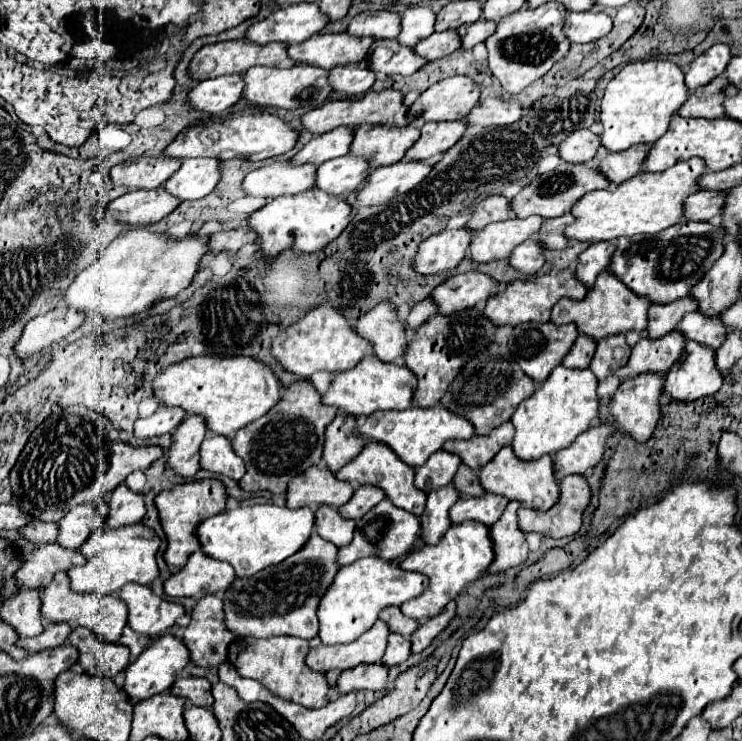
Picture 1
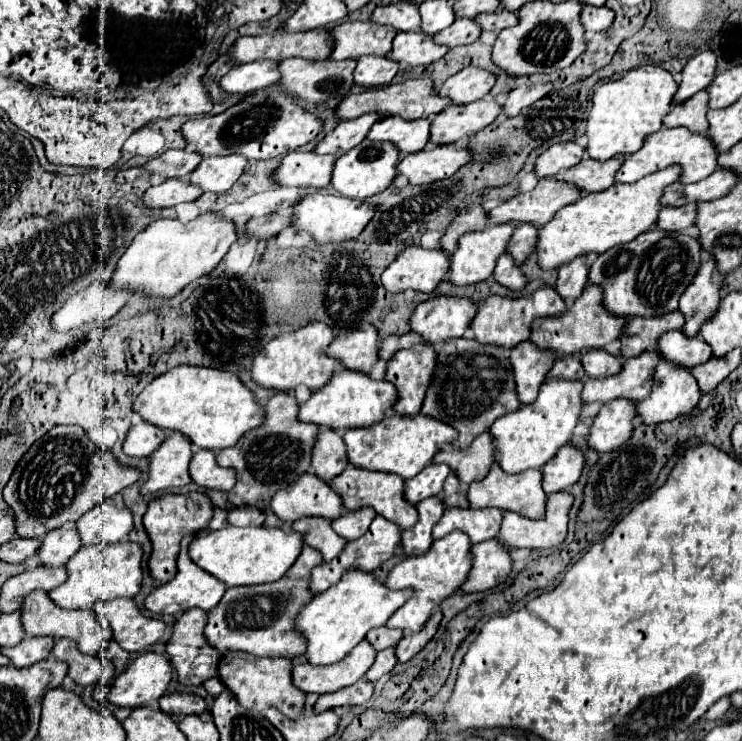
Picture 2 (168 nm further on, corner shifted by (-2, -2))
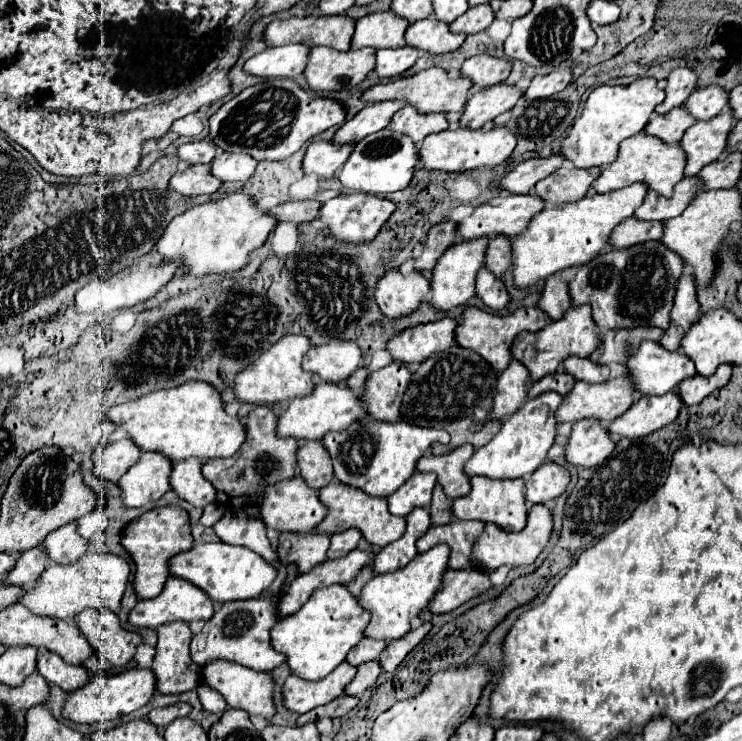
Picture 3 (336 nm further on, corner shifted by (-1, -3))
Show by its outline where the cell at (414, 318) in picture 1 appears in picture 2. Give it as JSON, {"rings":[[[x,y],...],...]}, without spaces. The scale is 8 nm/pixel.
{"rings":[[[386,335],[386,337],[382,339],[380,359],[390,359],[390,357],[398,351],[398,343],[400,343],[400,335]]]}

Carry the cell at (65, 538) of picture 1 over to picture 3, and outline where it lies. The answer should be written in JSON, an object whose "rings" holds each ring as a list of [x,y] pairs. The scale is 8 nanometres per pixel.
{"rings":[[[37,546],[37,548],[31,548],[31,550],[25,550],[21,552],[21,556],[17,558],[17,564],[13,566],[13,570],[9,570],[1,582],[5,586],[33,586],[35,580],[39,578],[39,574],[45,570],[45,566],[49,564],[47,560],[47,554],[43,552],[43,546]]]}

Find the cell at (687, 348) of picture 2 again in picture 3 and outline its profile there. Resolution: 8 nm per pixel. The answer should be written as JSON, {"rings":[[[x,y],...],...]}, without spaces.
{"rings":[[[643,340],[643,344],[629,348],[625,368],[629,378],[633,380],[633,388],[639,394],[653,394],[653,396],[661,396],[673,390],[681,380],[695,376],[695,364],[685,354],[667,352],[663,346],[659,346],[659,342],[653,340]]]}

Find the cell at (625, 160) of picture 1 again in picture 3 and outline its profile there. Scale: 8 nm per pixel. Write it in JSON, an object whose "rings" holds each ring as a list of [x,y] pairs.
{"rings":[[[559,168],[547,178],[543,178],[539,184],[535,184],[533,194],[539,196],[545,204],[565,204],[565,202],[577,202],[587,192],[591,182],[599,176],[601,168],[593,170],[581,170],[581,168]]]}

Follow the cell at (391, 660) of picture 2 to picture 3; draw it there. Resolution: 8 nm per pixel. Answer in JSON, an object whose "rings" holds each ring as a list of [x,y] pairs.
{"rings":[[[369,660],[369,662],[357,666],[357,674],[351,680],[351,684],[345,688],[345,694],[359,698],[367,688],[371,688],[375,684],[379,672],[381,672],[381,668],[379,668],[379,662],[375,662],[375,660]]]}

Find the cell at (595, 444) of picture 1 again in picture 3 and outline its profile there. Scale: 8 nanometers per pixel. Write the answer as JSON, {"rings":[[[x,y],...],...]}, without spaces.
{"rings":[[[545,462],[525,480],[525,500],[529,504],[549,504],[565,492],[567,484],[569,472],[555,462]]]}

